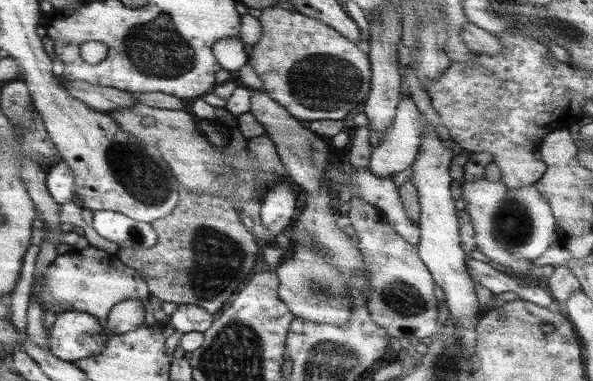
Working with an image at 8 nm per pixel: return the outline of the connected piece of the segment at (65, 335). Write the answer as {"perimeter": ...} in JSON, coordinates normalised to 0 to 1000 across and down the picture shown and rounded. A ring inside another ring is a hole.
{"perimeter":[[[128,814],[106,816],[94,824],[84,864],[84,927],[123,953],[135,940],[165,932],[179,911],[182,885],[182,866],[155,824]]]}

